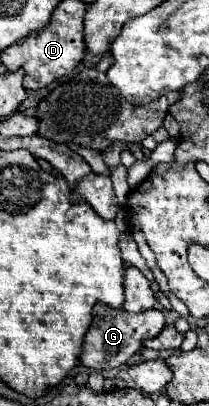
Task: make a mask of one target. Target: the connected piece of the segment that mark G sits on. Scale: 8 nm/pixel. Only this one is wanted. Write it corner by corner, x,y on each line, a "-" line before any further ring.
99,304
95,308
97,312
103,312
101,316
95,318
95,324
89,328
87,336
85,336
85,344
83,344
83,352
81,352
81,364
95,368
95,370
109,370
109,368
119,368
121,364
125,364
133,354
137,354
143,346
145,338
153,338
157,336
163,326
165,326
165,316
159,310
145,310
141,314
131,314
125,310
119,310
121,314
109,314
115,310
105,308
103,304

